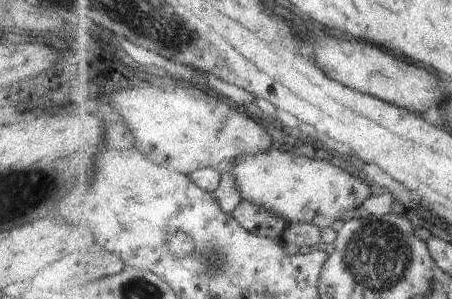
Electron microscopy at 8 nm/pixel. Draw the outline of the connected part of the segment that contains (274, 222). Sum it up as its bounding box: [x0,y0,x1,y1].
[232,200,290,239]

